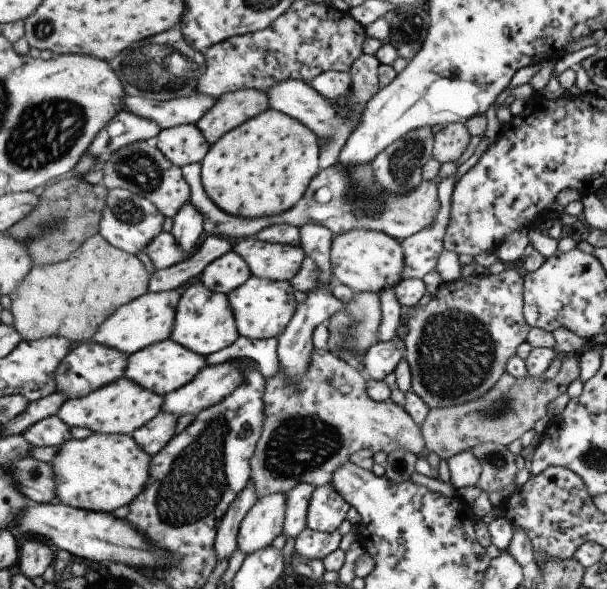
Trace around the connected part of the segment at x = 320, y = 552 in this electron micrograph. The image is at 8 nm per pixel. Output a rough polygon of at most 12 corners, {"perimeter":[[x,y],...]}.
{"perimeter":[[306,527],[295,539],[298,558],[322,559],[340,548],[342,534]]}

